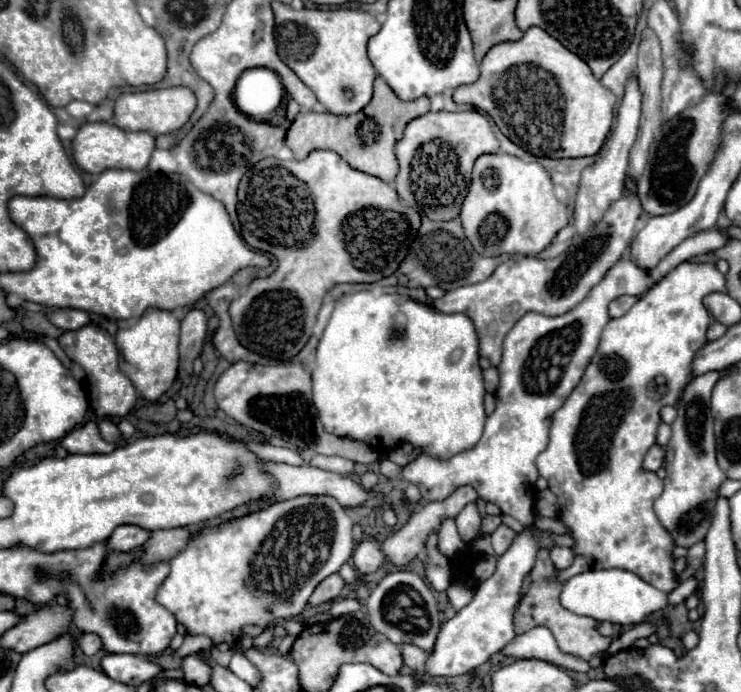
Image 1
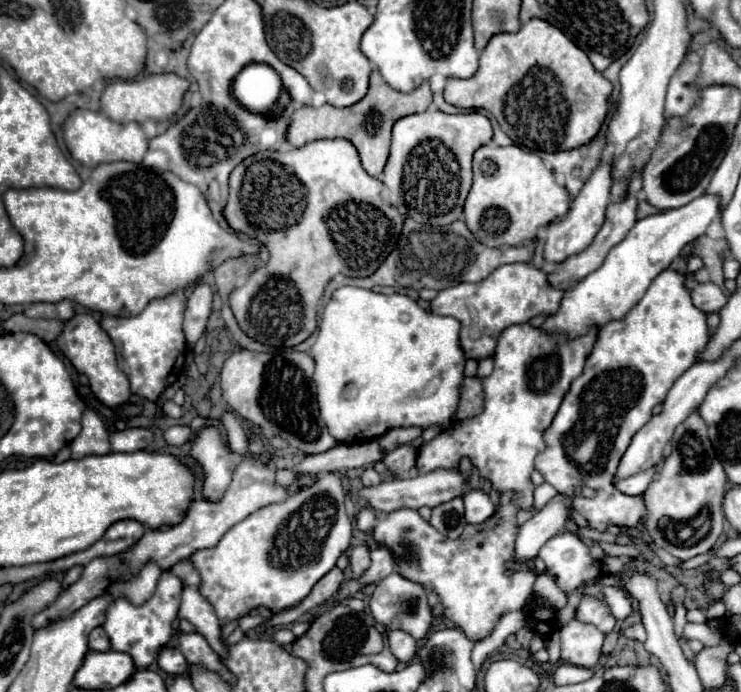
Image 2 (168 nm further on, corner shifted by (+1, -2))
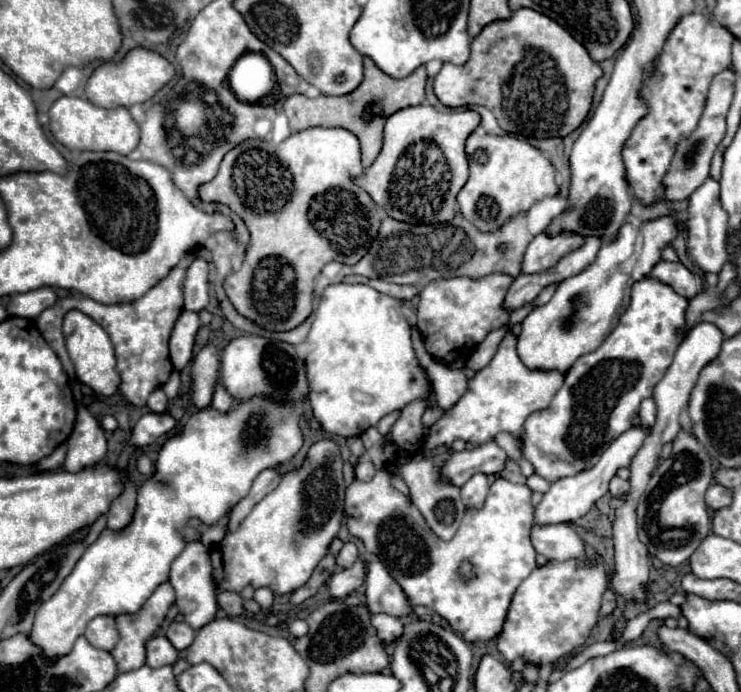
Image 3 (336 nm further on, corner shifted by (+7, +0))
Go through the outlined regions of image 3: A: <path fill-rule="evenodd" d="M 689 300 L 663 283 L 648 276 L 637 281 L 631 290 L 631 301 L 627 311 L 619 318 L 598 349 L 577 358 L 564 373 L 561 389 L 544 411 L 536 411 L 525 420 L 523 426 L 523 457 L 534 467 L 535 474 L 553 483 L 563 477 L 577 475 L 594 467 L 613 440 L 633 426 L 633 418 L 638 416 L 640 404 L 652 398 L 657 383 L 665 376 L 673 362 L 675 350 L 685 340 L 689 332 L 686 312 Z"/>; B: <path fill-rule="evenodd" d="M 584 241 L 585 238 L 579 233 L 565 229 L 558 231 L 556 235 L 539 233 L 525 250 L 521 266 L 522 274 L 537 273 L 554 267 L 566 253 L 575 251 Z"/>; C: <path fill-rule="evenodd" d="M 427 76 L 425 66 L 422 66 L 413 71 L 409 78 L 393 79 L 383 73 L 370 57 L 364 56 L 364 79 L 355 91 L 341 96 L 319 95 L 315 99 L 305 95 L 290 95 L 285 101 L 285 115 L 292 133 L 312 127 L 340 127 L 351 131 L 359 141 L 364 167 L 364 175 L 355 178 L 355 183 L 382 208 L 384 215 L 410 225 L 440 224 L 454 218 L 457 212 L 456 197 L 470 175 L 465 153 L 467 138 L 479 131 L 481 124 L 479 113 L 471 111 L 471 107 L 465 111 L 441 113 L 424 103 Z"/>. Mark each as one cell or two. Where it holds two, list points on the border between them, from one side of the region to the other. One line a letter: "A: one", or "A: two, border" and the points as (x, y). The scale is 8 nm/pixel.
A: one
B: one
C: two, border (424, 103), (401, 108), (385, 121), (380, 151), (374, 161), (364, 168)

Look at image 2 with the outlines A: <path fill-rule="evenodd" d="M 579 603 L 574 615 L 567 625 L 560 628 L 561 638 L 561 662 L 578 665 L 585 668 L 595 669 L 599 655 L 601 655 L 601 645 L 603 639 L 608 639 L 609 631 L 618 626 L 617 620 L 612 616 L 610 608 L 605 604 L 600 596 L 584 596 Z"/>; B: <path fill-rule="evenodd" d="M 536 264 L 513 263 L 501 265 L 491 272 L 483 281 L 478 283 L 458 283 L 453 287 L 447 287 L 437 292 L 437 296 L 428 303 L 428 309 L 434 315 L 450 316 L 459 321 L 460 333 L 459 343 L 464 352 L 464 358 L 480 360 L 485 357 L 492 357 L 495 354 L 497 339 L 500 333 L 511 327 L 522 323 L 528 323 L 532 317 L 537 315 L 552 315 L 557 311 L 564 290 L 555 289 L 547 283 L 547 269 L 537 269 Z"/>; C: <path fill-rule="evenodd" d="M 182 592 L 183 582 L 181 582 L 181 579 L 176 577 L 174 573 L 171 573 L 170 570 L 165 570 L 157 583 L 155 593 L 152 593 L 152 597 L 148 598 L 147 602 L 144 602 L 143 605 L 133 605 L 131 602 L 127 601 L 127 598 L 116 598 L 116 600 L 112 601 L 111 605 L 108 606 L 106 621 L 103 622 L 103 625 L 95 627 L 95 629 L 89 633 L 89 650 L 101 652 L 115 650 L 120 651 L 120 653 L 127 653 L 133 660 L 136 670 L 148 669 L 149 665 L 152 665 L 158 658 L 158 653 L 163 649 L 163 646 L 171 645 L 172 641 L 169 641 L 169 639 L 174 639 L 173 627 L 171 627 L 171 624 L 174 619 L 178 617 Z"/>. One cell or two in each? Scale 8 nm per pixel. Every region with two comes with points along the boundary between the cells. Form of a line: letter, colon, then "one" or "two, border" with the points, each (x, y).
A: two, border (575, 618), (582, 622), (594, 624), (607, 636)
B: one
C: two, border (102, 625), (102, 629), (106, 633), (112, 649)

